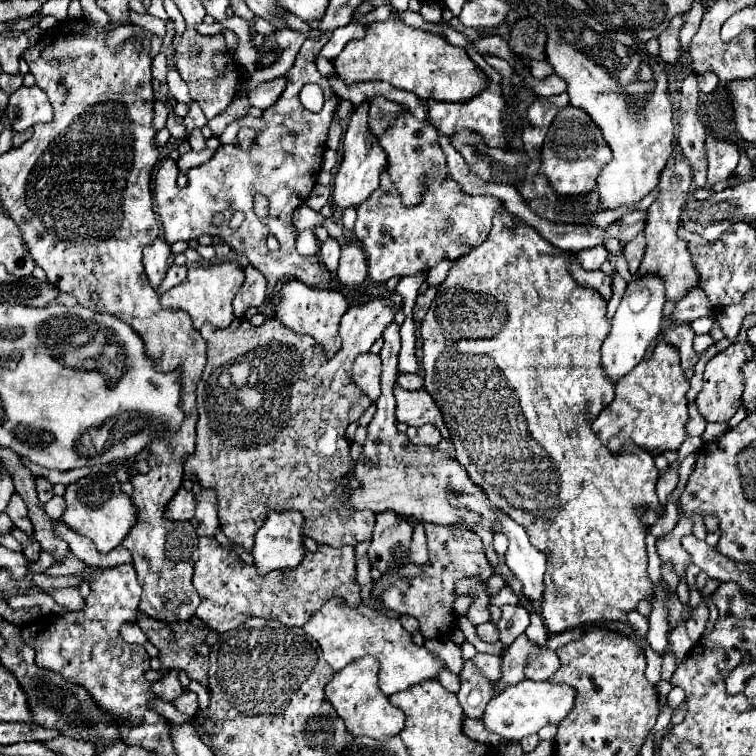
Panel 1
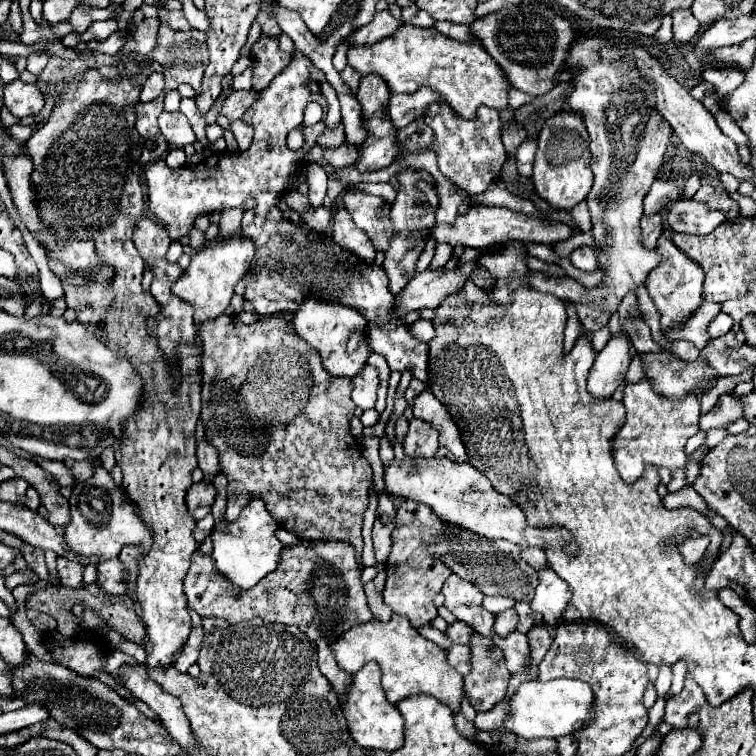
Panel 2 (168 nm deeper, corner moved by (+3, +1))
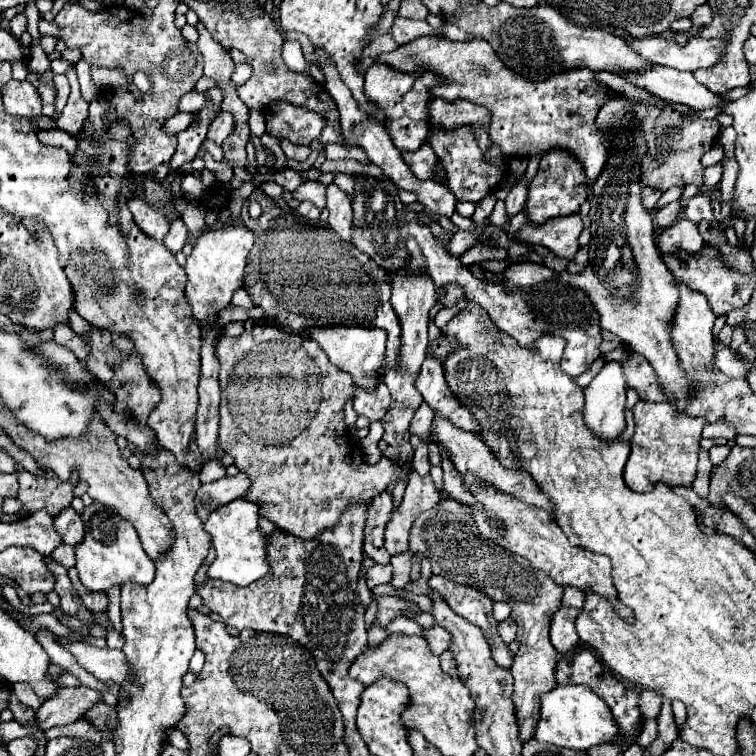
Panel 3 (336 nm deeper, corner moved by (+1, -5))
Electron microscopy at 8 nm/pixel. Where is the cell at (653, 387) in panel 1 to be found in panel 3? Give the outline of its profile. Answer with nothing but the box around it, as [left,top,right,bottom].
[625,401,705,493]

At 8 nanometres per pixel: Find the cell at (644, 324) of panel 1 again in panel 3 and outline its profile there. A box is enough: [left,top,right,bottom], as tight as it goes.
[583,361,625,441]

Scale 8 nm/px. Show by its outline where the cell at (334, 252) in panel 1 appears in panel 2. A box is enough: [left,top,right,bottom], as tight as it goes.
[303,205,333,233]

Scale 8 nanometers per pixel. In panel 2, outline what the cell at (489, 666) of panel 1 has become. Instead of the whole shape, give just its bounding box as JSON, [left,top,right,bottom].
[447,645,471,677]

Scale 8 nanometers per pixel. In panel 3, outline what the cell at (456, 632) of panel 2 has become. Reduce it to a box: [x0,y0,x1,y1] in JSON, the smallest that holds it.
[423,625,449,655]

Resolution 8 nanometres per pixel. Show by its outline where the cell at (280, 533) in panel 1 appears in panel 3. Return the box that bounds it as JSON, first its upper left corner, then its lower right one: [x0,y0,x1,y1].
[205,499,269,587]

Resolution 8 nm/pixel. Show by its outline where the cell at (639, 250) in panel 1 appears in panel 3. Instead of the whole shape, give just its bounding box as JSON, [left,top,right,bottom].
[655,201,681,229]

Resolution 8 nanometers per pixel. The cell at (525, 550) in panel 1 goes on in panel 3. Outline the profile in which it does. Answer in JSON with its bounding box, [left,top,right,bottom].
[551,607,581,655]

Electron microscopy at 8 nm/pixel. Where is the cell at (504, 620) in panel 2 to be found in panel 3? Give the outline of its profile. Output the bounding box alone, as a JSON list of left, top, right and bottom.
[497,617,517,645]

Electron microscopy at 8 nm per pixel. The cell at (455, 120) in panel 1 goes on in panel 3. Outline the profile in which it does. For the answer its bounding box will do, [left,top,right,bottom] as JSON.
[429,127,503,203]

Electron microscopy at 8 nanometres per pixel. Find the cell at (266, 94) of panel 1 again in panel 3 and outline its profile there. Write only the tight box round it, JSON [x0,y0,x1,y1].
[207,111,233,145]

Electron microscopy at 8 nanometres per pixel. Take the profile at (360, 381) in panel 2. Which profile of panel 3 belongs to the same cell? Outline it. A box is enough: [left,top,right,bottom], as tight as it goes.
[353,379,391,421]

